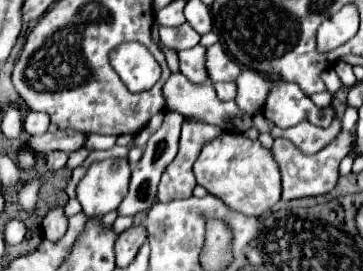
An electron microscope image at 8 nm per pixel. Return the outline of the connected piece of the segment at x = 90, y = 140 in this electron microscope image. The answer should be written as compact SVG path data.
M92 134L86 138L86 148L88 150L108 150L116 144L116 138L114 136L98 136L98 134Z

